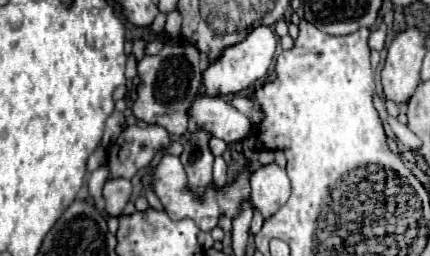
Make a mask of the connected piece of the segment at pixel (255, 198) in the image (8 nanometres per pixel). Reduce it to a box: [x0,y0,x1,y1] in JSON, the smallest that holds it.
[250,164,290,220]

